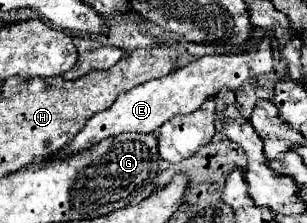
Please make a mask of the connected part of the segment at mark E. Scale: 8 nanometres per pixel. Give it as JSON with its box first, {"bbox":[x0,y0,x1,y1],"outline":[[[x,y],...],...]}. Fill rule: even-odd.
{"bbox":[59,32,273,156],"outline":[[[269,32],[263,36],[263,40],[257,46],[247,48],[243,52],[203,56],[197,62],[177,68],[175,72],[171,72],[163,78],[149,80],[133,90],[121,92],[121,96],[117,96],[117,100],[113,102],[113,106],[103,112],[97,112],[85,124],[85,128],[59,154],[69,156],[71,152],[81,152],[81,150],[91,148],[93,144],[101,142],[103,138],[117,136],[121,132],[155,132],[161,124],[165,124],[173,116],[195,112],[207,98],[213,98],[219,90],[235,90],[245,80],[249,80],[257,74],[271,72],[271,68],[273,68],[273,52],[271,52]]]}

